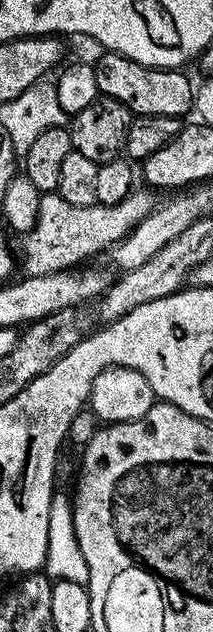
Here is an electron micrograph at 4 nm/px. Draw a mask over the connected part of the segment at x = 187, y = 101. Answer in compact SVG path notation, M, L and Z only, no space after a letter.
M108 51L100 54L102 57L95 61L95 83L99 83L99 94L111 99L119 99L135 115L171 115L172 117L184 118L185 112L192 110L195 105L195 85L189 82L189 77L181 69L152 69L146 65L135 63L118 53Z

